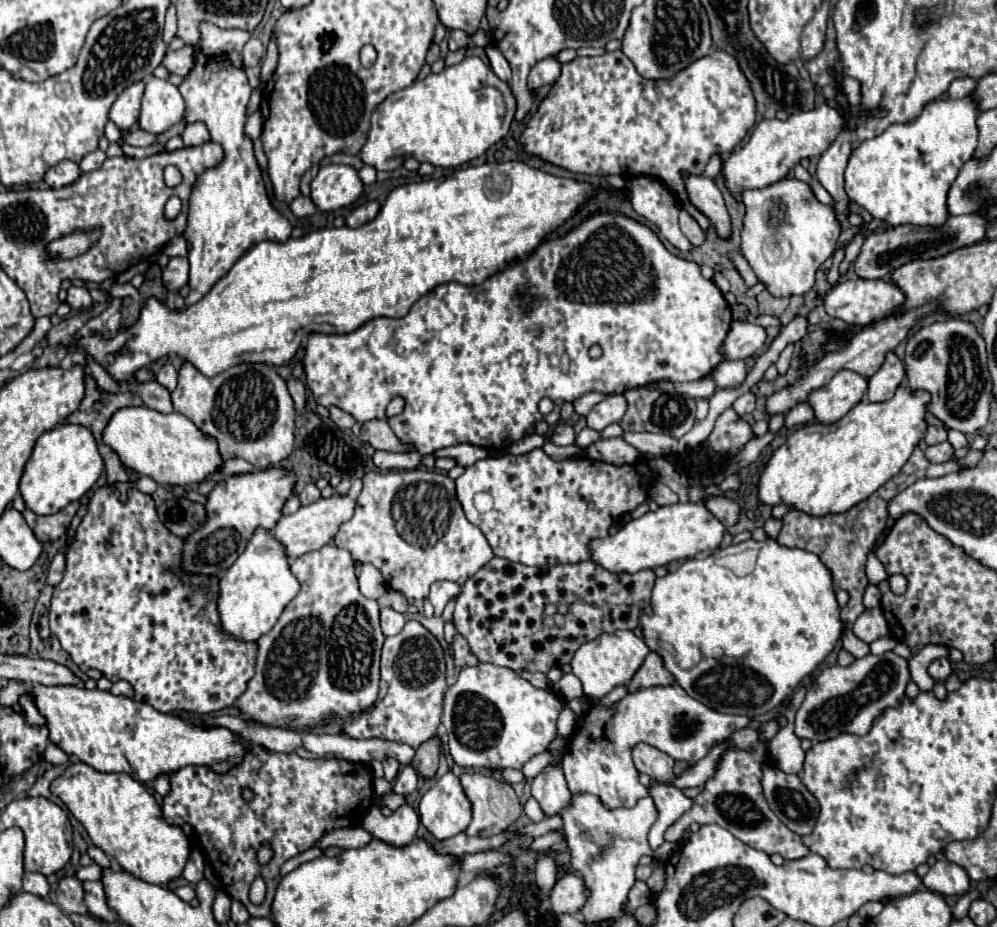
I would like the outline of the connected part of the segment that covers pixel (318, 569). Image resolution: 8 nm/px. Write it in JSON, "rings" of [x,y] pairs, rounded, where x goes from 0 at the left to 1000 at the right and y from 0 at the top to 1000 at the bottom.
{"rings":[[[326,588],[292,605],[292,618],[300,625],[302,638],[286,655],[276,676],[258,691],[256,728],[234,763],[238,763],[248,778],[306,789],[326,782],[334,771],[346,776],[352,769],[362,769],[376,758],[382,735],[380,713],[386,687],[380,676],[378,648],[364,644],[360,638],[352,597],[336,588]]]}

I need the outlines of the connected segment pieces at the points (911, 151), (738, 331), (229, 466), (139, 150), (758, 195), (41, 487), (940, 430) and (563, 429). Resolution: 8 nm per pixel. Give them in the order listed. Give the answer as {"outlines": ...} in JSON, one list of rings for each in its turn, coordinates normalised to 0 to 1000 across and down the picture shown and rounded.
{"outlines":[[[[970,102],[966,107],[940,107],[930,111],[920,128],[910,133],[898,133],[886,146],[862,154],[860,159],[856,159],[848,182],[848,208],[878,236],[884,236],[892,243],[946,243],[950,238],[948,215],[952,200],[960,191],[964,178],[972,174],[980,161],[982,122],[982,109],[976,102]]],[[[735,346],[723,381],[727,383],[729,389],[731,387],[749,387],[765,374],[767,366],[769,366],[767,353],[763,353],[759,348]]],[[[230,495],[226,499],[226,504],[222,506],[222,510],[228,510],[228,512],[238,512],[238,510],[254,510],[256,504],[244,495]]],[[[123,156],[121,161],[123,161],[123,165],[125,165],[127,169],[143,172],[143,169],[149,169],[149,167],[153,167],[153,165],[163,163],[165,159],[163,159],[163,156],[149,156],[149,159],[131,159],[131,156]]],[[[783,193],[777,200],[765,204],[747,204],[745,219],[747,219],[747,236],[743,251],[743,271],[751,282],[753,290],[757,292],[759,301],[763,301],[777,320],[809,316],[817,305],[819,290],[836,275],[838,262],[844,251],[844,243],[838,236],[836,223],[821,219],[813,208],[811,200],[797,193]]],[[[59,458],[51,465],[45,465],[35,482],[33,491],[25,502],[19,528],[31,551],[37,556],[51,556],[67,547],[71,540],[81,538],[103,510],[103,493],[99,491],[97,476],[89,463],[83,458]]],[[[932,461],[928,467],[928,478],[940,480],[944,476],[950,476],[950,463],[948,461]]],[[[561,456],[561,458],[555,461],[551,474],[555,478],[559,478],[559,480],[573,480],[573,478],[577,478],[576,462],[573,458],[569,458],[569,456]]]]}

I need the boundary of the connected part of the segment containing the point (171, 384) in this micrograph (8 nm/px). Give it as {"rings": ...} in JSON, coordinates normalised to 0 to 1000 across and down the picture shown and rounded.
{"rings":[[[165,392],[161,396],[161,400],[157,402],[157,413],[163,415],[165,420],[170,420],[170,422],[176,420],[176,415],[178,415],[178,400],[176,400],[176,396],[172,392]]]}

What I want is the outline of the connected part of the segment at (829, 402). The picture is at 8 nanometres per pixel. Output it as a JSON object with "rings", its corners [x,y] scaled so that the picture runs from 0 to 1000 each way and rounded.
{"rings":[[[842,400],[829,417],[821,417],[811,426],[811,437],[821,456],[838,456],[864,433],[870,422],[870,409],[858,400]]]}

